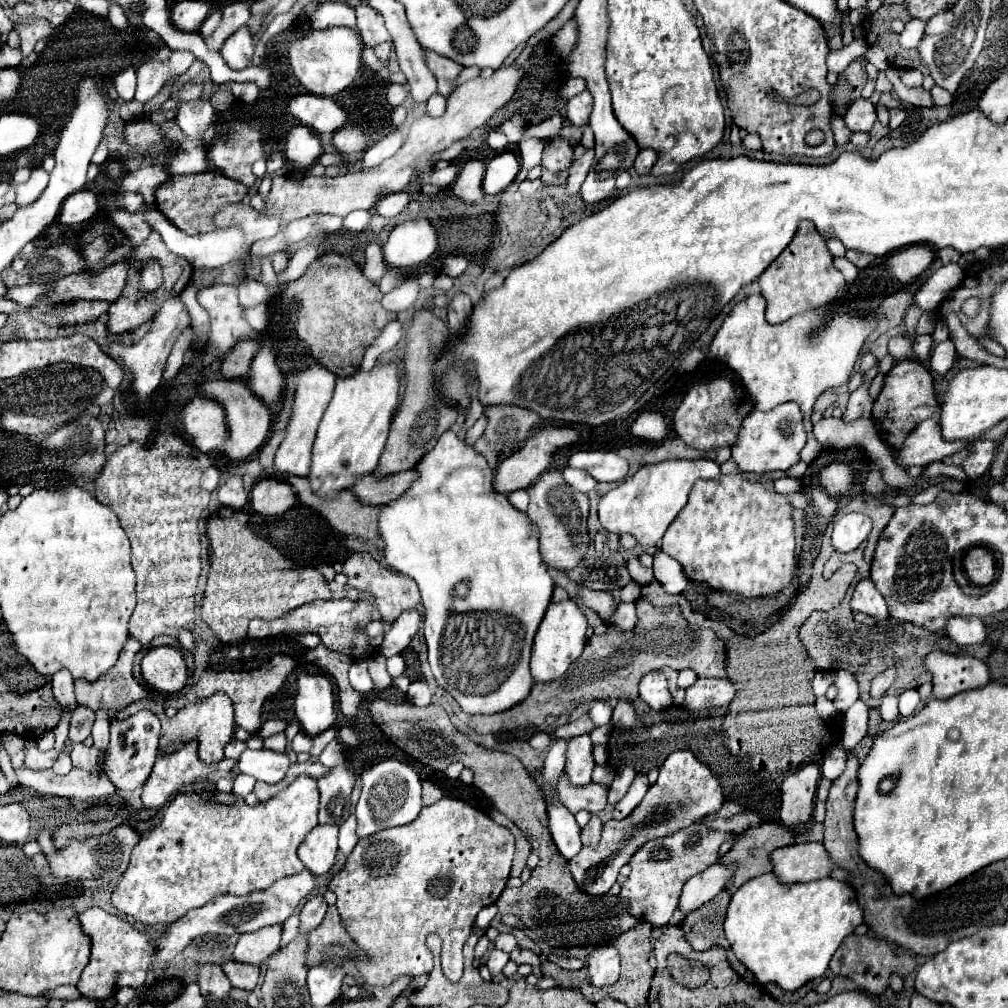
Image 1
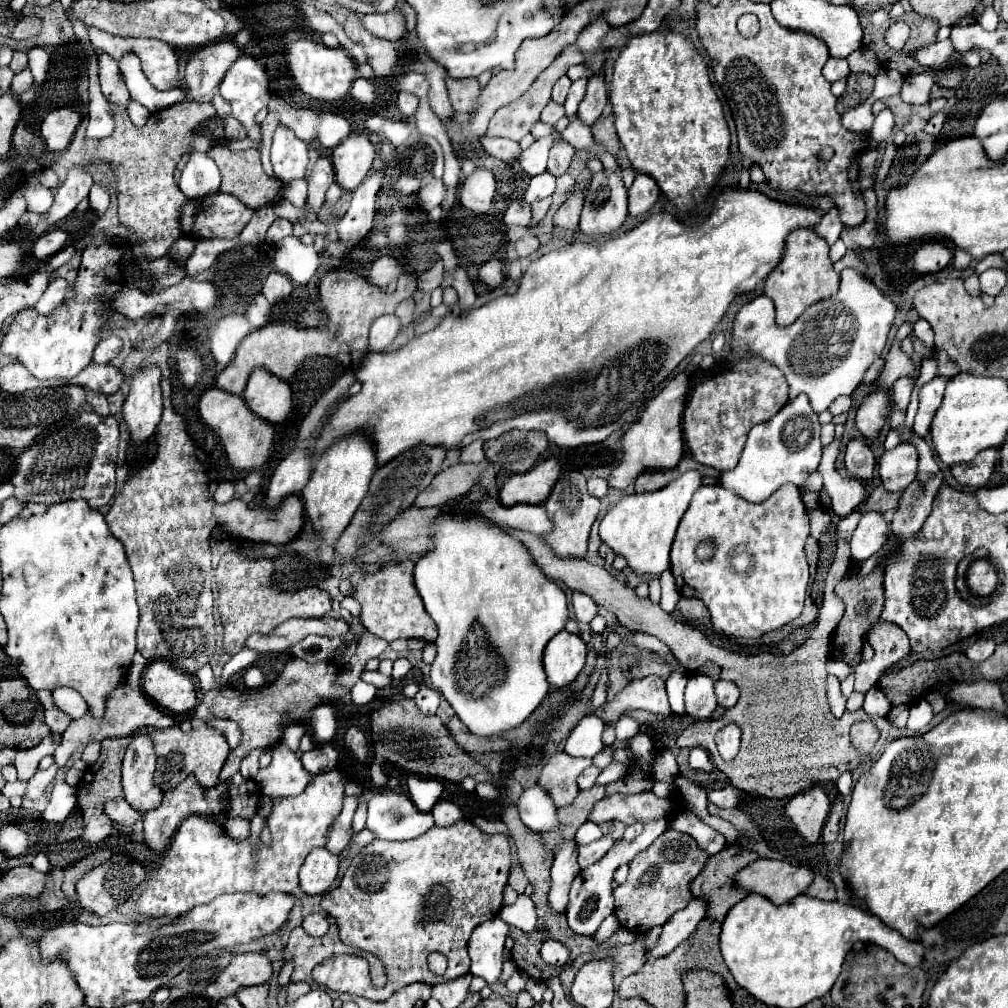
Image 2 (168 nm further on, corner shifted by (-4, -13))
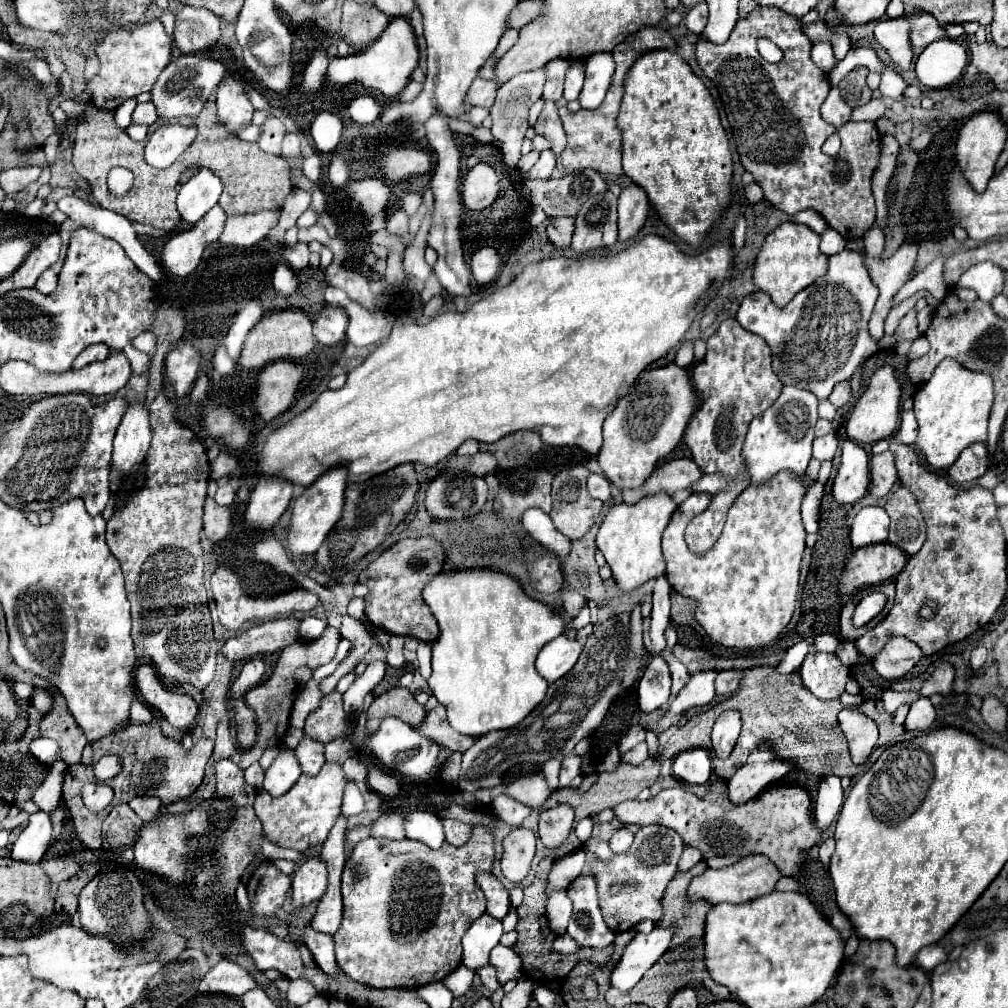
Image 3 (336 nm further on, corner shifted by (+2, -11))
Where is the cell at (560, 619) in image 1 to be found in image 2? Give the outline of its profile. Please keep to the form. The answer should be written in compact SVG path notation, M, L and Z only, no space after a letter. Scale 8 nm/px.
M559 631L545 647L543 669L551 689L567 687L585 665L587 645L585 641L569 631Z

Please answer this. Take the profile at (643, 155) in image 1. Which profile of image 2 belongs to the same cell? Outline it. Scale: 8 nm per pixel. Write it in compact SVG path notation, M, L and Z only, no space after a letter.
M639 173L629 189L629 213L633 217L647 213L653 207L653 203L657 201L657 197L659 197L659 187L655 179Z

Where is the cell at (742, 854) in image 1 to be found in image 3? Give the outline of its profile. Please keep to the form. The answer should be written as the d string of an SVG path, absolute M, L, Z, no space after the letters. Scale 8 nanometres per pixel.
M699 861L687 873L677 873L673 877L673 883L669 883L669 887L665 889L665 915L661 917L661 923L657 923L657 925L675 927L673 943L669 949L677 949L677 947L681 947L681 943L685 943L689 939L703 937L705 915L711 909L711 905L705 901L689 903L685 891L689 887L691 879L701 875L705 869L707 869L707 863Z

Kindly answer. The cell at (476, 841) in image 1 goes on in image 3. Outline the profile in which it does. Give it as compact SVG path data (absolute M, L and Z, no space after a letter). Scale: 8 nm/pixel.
M479 825L473 827L473 835L471 835L467 845L455 847L455 845L443 843L443 847L439 851L433 851L427 845L423 845L419 841L413 841L413 839L393 841L393 839L367 837L361 843L357 843L355 849L353 849L353 855L347 859L345 869L343 869L343 923L341 923L339 931L333 935L339 967L353 981L359 981L359 983L363 983L367 987L375 987L375 989L393 989L393 987L413 989L413 987L421 987L429 981L445 979L445 975L449 975L461 963L461 937L465 935L469 925L485 913L485 897L483 897L481 887L475 883L475 873L479 869L489 869L491 871L491 865L493 865L493 835L485 827L479 827Z

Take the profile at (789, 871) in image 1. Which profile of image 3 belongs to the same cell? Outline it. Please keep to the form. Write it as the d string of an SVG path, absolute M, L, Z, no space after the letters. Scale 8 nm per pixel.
M751 855L751 857L745 857L741 859L739 863L735 865L729 865L725 869L705 869L701 875L697 875L689 887L687 887L687 899L693 903L693 901L707 901L711 905L717 905L717 903L743 903L743 901L753 901L761 895L767 895L775 889L775 883L779 879L779 871L777 867L765 859L763 855Z

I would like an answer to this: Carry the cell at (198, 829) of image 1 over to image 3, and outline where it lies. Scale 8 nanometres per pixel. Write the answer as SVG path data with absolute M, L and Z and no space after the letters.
M325 763L317 775L301 775L291 791L281 795L279 799L261 791L255 799L255 811L259 813L259 819L263 823L265 837L277 845L297 851L307 851L315 845L321 845L327 839L333 823L341 815L345 785L347 777L343 773L343 767L337 763Z

